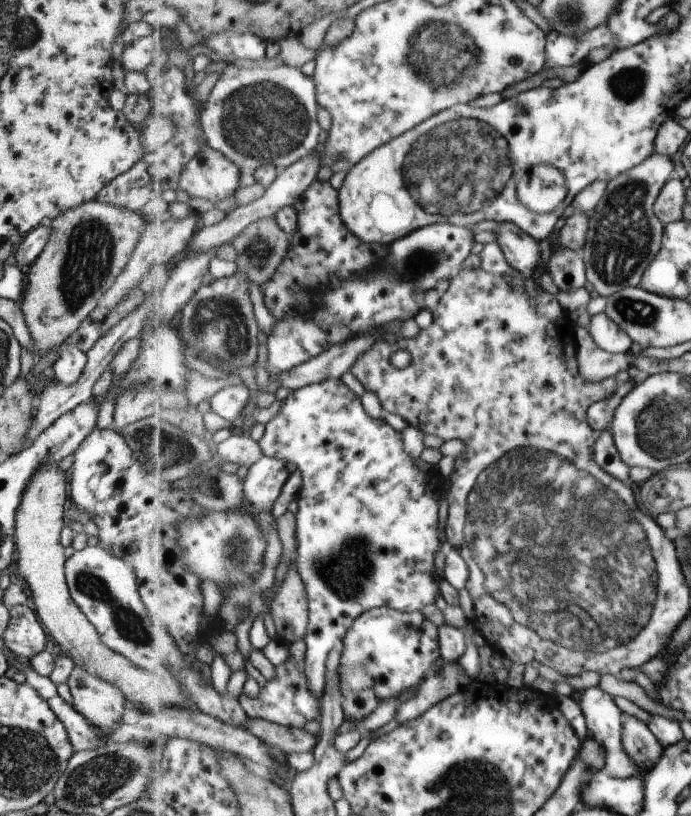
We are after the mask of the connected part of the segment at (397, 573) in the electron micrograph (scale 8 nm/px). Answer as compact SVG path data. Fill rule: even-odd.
M327 379L320 383L313 383L303 388L291 391L285 400L285 405L281 411L265 424L265 432L259 441L265 456L277 457L285 462L295 463L301 472L302 486L298 501L298 511L296 512L298 549L295 559L301 578L305 581L306 591L310 606L310 621L308 631L304 637L307 644L307 677L309 689L313 691L317 698L324 697L326 691L326 671L329 655L336 648L336 644L343 642L343 638L351 630L357 619L364 612L371 609L391 607L405 612L415 612L425 610L430 604L435 604L439 584L435 578L439 578L435 570L435 552L441 548L441 536L437 530L439 524L439 502L435 500L435 494L427 482L427 476L413 464L413 458L405 452L403 448L403 438L399 431L395 431L387 425L383 419L378 421L365 410L363 400L339 379Z

